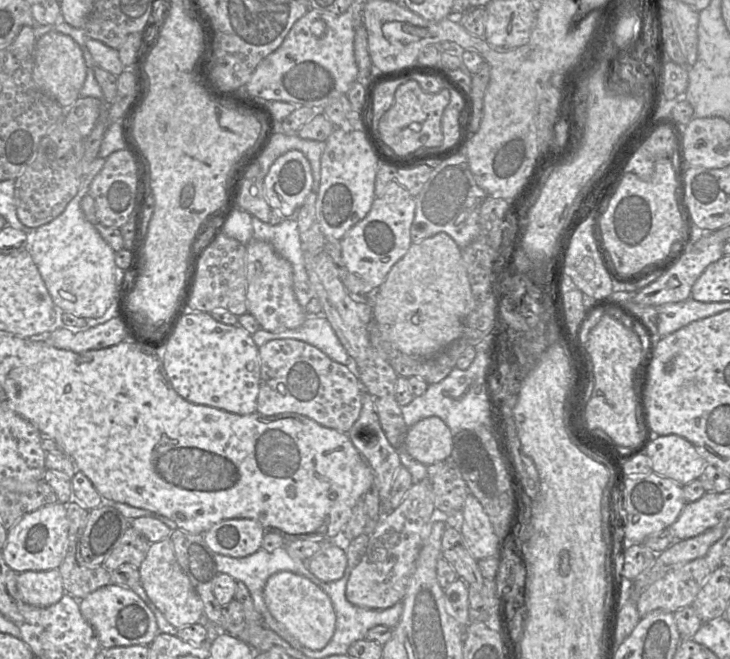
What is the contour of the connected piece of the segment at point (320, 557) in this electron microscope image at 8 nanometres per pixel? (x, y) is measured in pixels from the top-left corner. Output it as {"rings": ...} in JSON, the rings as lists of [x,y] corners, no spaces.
{"rings":[[[334,544],[325,545],[304,561],[308,570],[323,582],[335,582],[341,579],[348,565],[346,551]]]}

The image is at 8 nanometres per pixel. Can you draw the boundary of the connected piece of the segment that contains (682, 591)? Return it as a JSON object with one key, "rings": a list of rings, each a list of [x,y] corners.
{"rings":[[[697,558],[669,571],[639,596],[636,607],[640,617],[656,609],[674,613],[691,606],[711,572],[705,558]]]}

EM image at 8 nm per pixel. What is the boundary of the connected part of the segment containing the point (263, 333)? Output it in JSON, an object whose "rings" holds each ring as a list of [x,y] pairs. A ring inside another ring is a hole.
{"rings":[[[308,317],[302,326],[281,332],[260,329],[252,334],[252,339],[258,347],[276,339],[295,339],[308,343],[358,376],[356,361],[347,353],[325,317]]]}

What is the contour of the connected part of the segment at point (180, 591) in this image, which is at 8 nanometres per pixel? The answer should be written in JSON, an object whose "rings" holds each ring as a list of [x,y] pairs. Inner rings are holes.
{"rings":[[[169,537],[150,544],[138,571],[147,596],[172,626],[179,629],[196,624],[202,619],[203,603],[178,564]]]}

